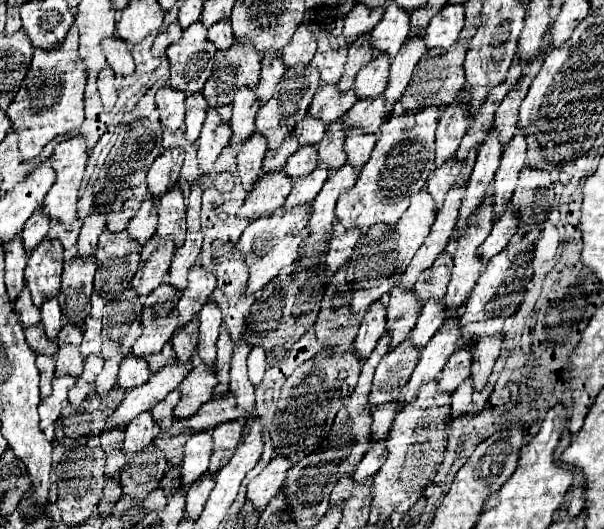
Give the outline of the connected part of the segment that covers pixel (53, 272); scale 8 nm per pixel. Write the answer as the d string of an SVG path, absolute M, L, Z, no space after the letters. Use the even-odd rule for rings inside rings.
M42 240L32 250L26 264L26 286L30 288L36 306L40 306L46 298L58 296L62 264L64 256L60 240Z

